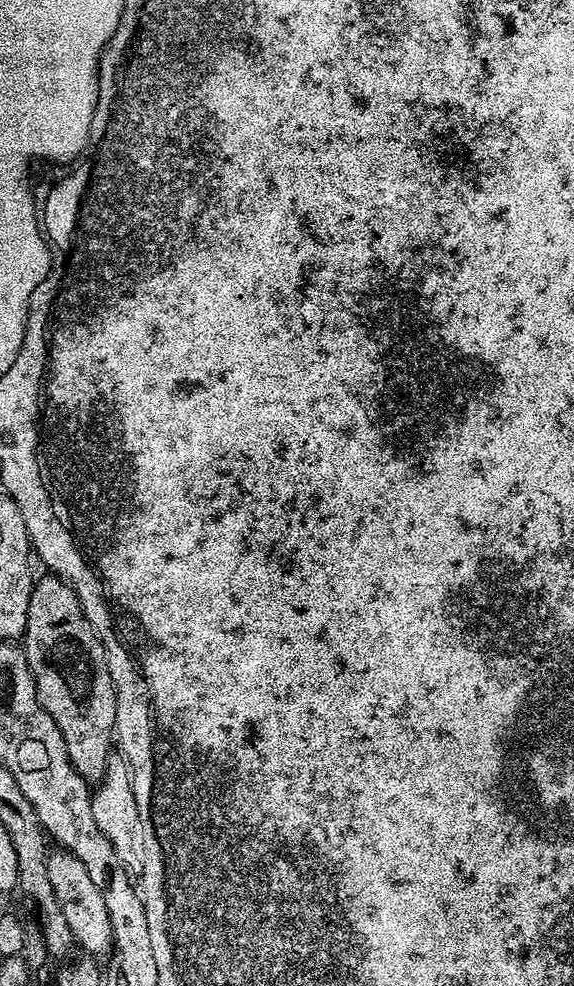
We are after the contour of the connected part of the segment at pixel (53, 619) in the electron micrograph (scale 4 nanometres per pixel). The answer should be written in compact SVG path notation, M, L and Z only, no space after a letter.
M44 574L32 585L30 606L28 607L28 626L22 637L22 647L32 677L36 679L36 697L54 718L66 748L70 762L76 772L89 782L98 782L108 769L108 757L114 752L114 733L116 731L116 687L108 669L108 655L99 634L92 629L92 624L80 605L80 599L72 585L63 576Z

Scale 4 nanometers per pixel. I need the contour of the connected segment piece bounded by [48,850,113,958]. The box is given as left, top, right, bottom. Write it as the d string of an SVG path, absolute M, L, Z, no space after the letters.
M52 850L48 853L48 869L50 870L50 884L54 886L54 896L58 898L58 906L70 930L74 934L77 943L94 958L101 958L113 951L112 927L110 926L110 914L106 914L106 898L102 890L90 878L88 867L67 850Z

